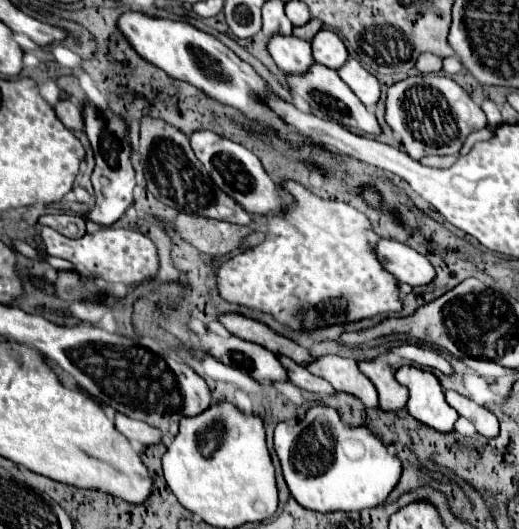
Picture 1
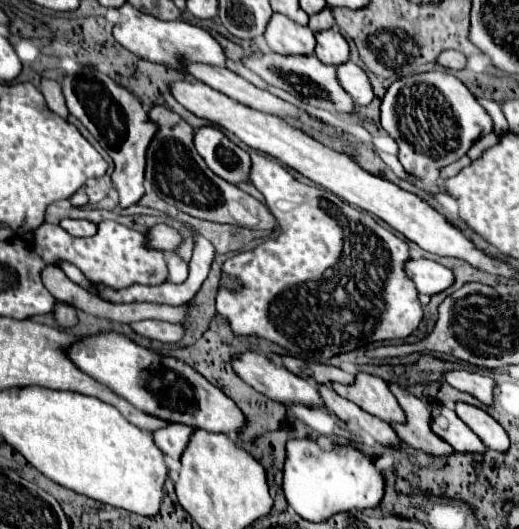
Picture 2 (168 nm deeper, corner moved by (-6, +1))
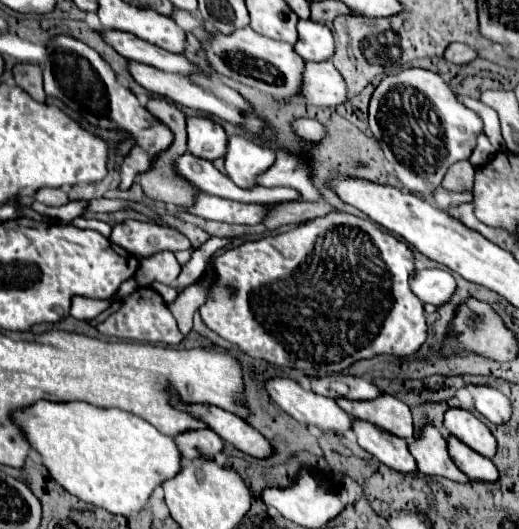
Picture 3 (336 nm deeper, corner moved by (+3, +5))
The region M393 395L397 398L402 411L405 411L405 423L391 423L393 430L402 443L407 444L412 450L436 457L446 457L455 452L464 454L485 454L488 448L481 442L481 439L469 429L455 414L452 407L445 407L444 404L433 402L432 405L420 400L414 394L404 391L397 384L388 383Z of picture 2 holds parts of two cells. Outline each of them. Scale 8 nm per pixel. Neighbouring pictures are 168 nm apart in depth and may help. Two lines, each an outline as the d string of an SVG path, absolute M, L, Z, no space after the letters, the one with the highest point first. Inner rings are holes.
M388 383L388 385L406 414L405 423L391 423L400 441L412 450L436 457L446 457L455 453L456 450L448 442L433 432L431 406L414 394L404 391L397 384Z
M433 402L431 414L433 432L448 442L456 452L468 455L487 453L488 448L485 444L473 430L469 429L469 426L460 420L452 407Z

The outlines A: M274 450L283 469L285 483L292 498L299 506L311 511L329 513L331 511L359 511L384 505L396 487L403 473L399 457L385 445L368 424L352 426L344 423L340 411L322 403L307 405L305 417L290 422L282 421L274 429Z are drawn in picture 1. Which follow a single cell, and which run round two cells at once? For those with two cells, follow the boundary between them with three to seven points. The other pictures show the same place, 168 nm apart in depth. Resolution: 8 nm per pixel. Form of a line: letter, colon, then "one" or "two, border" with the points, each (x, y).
A: one

